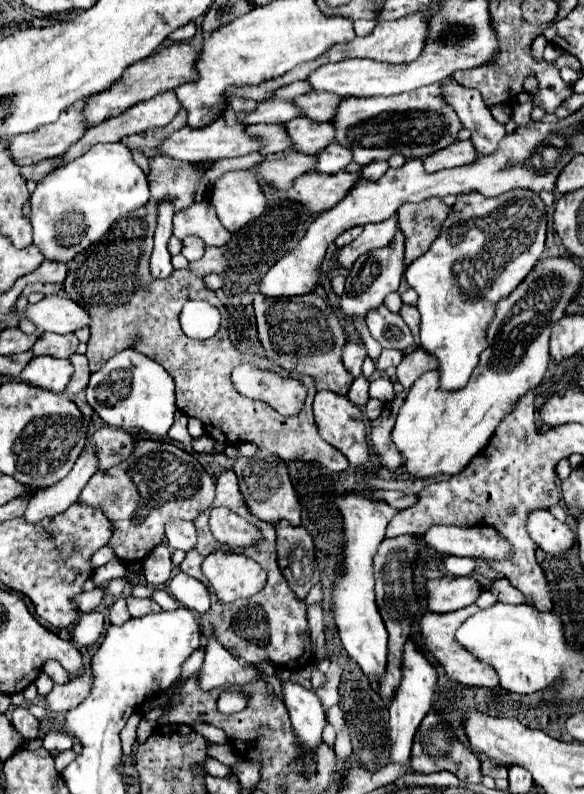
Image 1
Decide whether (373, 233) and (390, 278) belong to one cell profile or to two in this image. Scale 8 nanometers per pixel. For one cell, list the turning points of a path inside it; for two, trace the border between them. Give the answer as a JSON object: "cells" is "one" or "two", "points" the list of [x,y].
{"cells":"two","points":[[349,269],[360,256],[372,252],[372,250],[388,246],[394,239],[396,232],[399,231]]}

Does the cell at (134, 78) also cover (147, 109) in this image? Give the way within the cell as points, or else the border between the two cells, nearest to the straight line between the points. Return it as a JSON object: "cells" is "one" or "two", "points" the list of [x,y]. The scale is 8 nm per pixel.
{"cells":"two","points":[[108,118],[119,116],[122,112],[128,111],[128,108],[142,102],[142,100],[152,99],[154,96],[164,92],[175,91]]}

